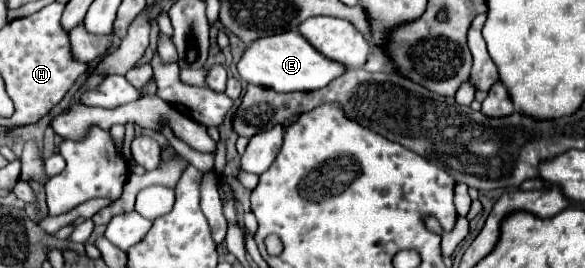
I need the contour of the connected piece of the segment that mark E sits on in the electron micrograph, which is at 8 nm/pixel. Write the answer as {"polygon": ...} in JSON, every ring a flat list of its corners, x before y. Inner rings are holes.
{"polygon":[[283,32,283,34,273,34,265,38,257,38,241,54,241,60,237,62,237,72,241,80,247,84,257,84,271,88,275,92,297,92,297,90,315,90,327,86,339,72,345,68,341,64,335,64,333,60,327,60,299,32]]}

